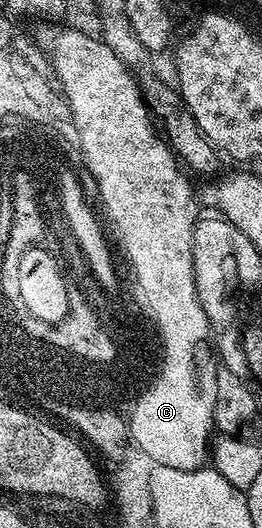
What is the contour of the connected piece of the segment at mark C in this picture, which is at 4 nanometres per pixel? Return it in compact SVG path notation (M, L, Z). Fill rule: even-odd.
M45 22L42 25L42 28L37 32L38 45L36 47L43 53L48 67L51 70L53 67L54 73L52 72L52 75L55 77L61 92L64 93L66 102L70 104L71 124L76 129L81 130L81 145L83 145L85 156L89 156L89 164L93 167L93 172L97 172L97 181L101 184L101 192L105 192L107 215L110 218L110 222L115 225L115 234L123 242L123 250L131 257L133 276L139 278L141 299L145 300L147 306L154 312L157 324L161 324L165 340L169 340L169 360L165 360L165 368L161 371L153 392L146 394L145 400L140 402L137 416L132 418L132 426L137 432L137 441L139 442L139 446L146 448L147 454L151 454L156 461L163 462L163 465L171 466L174 470L195 470L196 468L206 467L207 460L205 460L205 455L208 457L211 452L211 440L210 442L208 440L209 431L213 432L215 428L213 407L215 406L216 398L217 360L215 359L215 352L209 349L209 344L205 341L209 336L209 332L211 332L210 319L206 315L206 309L202 307L197 299L195 288L191 286L190 240L193 236L193 228L199 219L199 212L197 212L197 196L193 193L192 186L189 185L188 178L190 179L190 177L187 175L186 169L179 163L173 149L170 148L168 140L159 131L158 125L149 111L149 105L145 102L142 85L139 83L139 80L137 84L136 78L133 77L136 75L117 57L115 50L111 50L111 46L107 46L104 40L97 36L83 34L77 28L70 28L68 26L58 27L53 22Z

